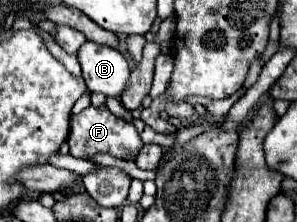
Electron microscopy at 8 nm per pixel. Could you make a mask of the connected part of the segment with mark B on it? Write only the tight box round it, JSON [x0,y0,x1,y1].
[78,41,130,97]

